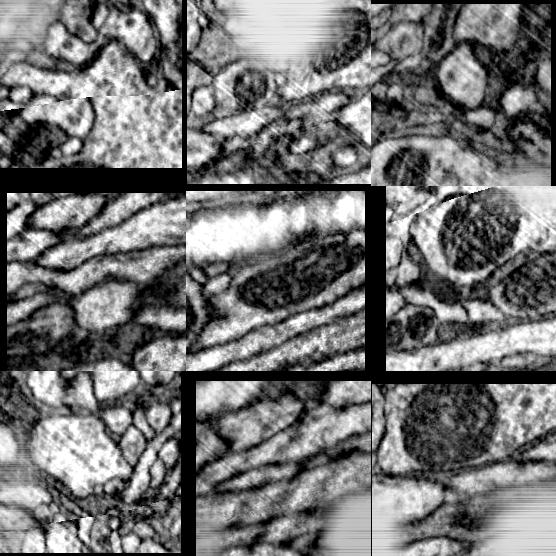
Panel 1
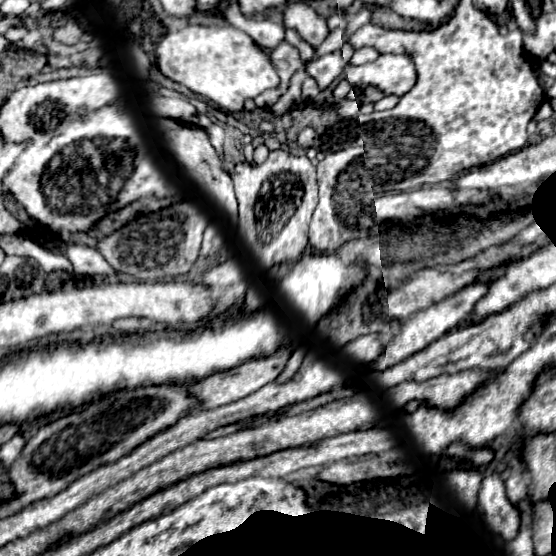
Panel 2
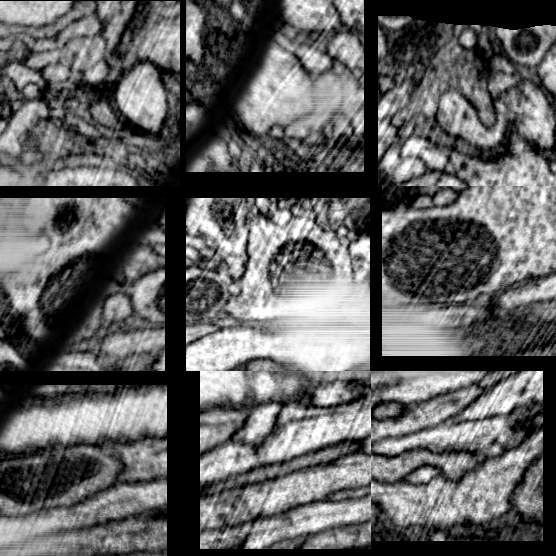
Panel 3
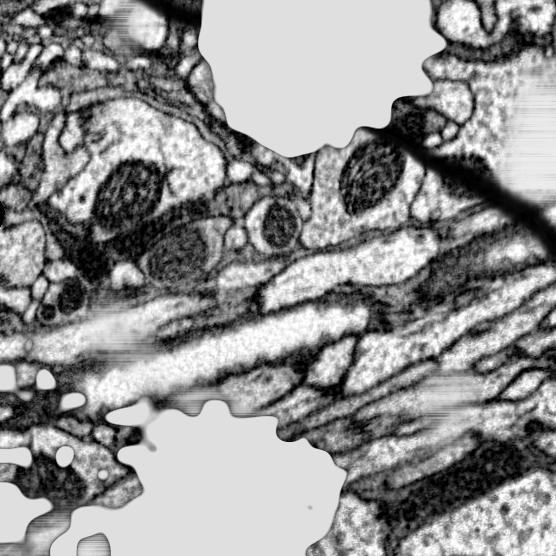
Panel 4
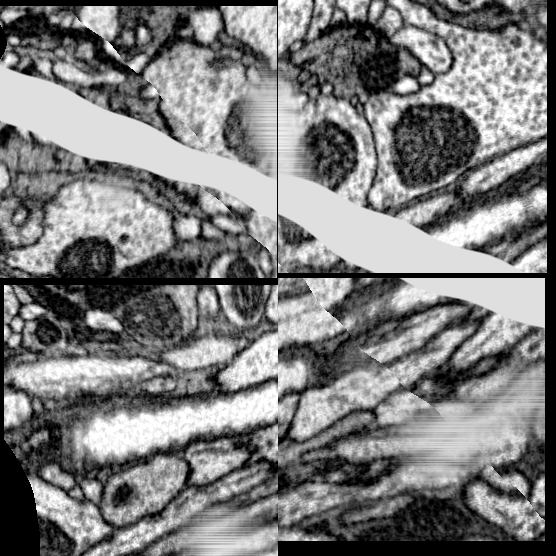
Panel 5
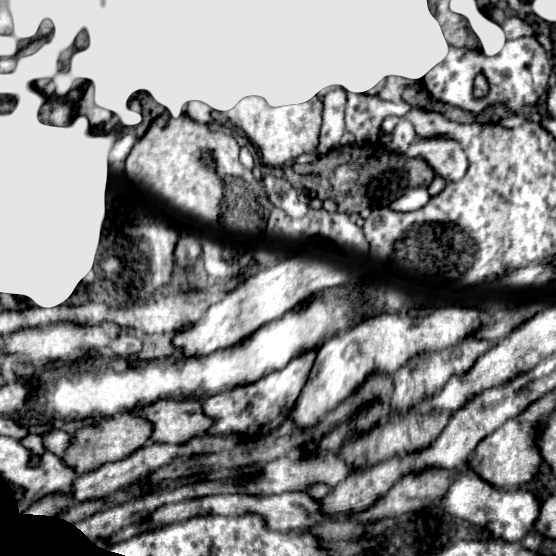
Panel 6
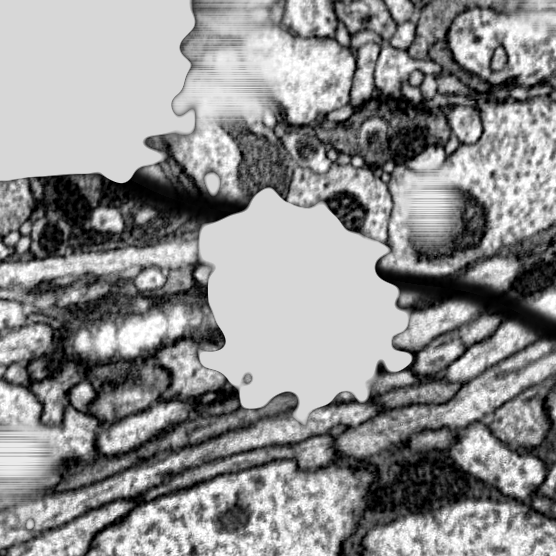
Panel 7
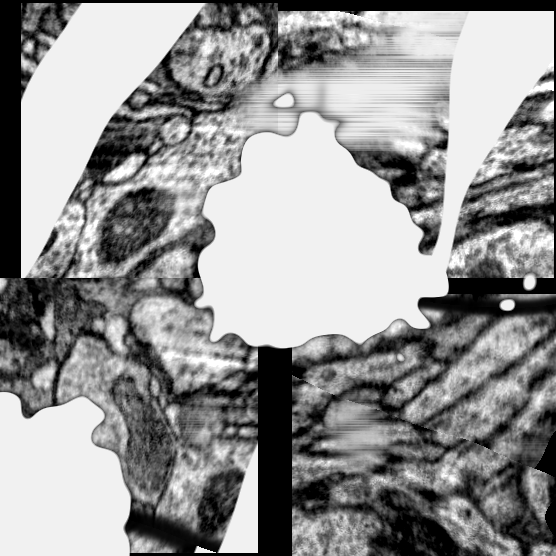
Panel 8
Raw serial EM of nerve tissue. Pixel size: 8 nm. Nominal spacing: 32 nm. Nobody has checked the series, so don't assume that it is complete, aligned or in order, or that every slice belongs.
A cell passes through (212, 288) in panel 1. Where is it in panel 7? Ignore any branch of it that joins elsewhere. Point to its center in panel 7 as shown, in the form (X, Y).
(84, 396)

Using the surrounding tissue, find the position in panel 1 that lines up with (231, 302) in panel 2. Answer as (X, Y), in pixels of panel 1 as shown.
(226, 151)

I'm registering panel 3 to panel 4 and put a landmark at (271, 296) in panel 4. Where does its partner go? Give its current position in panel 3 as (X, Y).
(154, 366)

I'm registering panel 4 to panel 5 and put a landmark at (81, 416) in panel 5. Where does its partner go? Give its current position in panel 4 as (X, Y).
(96, 373)

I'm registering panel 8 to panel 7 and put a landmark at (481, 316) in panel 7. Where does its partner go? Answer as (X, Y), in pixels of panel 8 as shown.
(434, 357)

